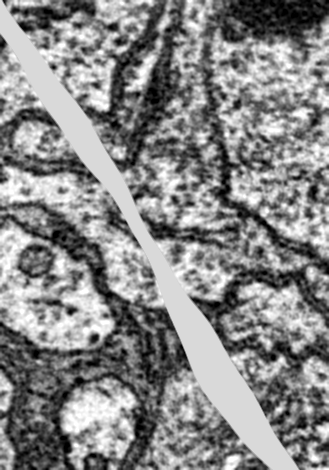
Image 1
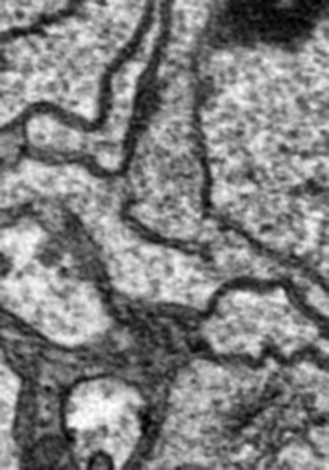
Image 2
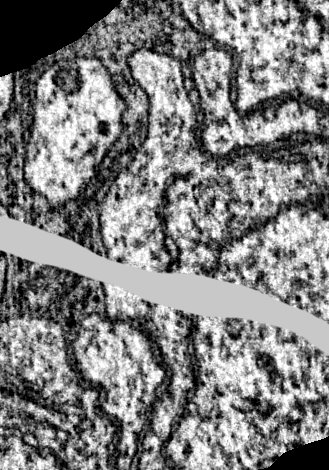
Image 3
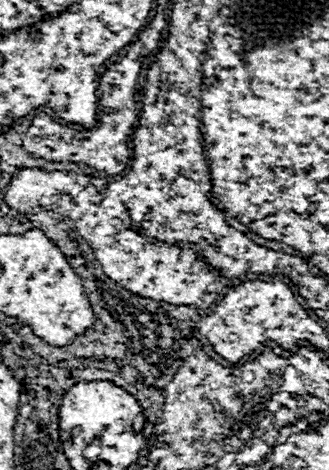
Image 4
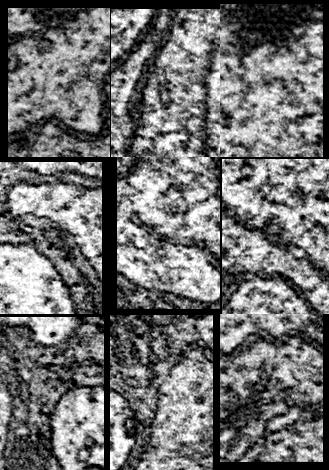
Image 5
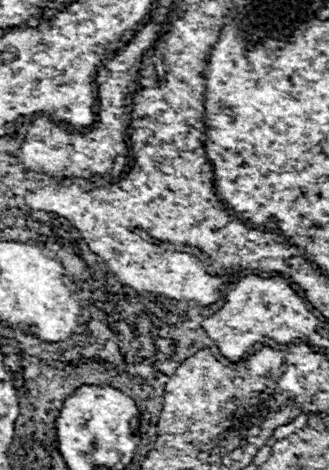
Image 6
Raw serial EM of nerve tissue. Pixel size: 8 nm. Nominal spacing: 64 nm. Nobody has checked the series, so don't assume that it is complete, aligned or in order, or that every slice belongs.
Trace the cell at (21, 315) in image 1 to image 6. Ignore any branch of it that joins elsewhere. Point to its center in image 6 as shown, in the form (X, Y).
(26, 290)

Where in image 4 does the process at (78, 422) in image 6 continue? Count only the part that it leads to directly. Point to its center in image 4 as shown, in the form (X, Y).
(101, 411)

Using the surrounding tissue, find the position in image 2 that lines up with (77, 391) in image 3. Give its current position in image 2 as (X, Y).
(260, 371)

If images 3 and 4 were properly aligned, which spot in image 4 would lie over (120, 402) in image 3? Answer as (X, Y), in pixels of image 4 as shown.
(287, 335)

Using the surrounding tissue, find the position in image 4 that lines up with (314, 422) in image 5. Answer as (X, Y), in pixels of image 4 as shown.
(320, 431)

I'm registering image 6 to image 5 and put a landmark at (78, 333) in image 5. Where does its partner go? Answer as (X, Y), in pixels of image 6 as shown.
(84, 330)

